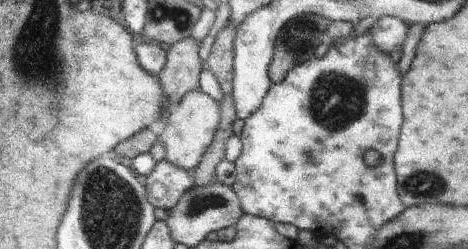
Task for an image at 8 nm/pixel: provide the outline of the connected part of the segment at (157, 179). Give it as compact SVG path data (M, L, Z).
M158 161L153 171L147 176L148 200L156 208L167 211L178 204L186 190L194 187L194 179L186 169L169 163Z

